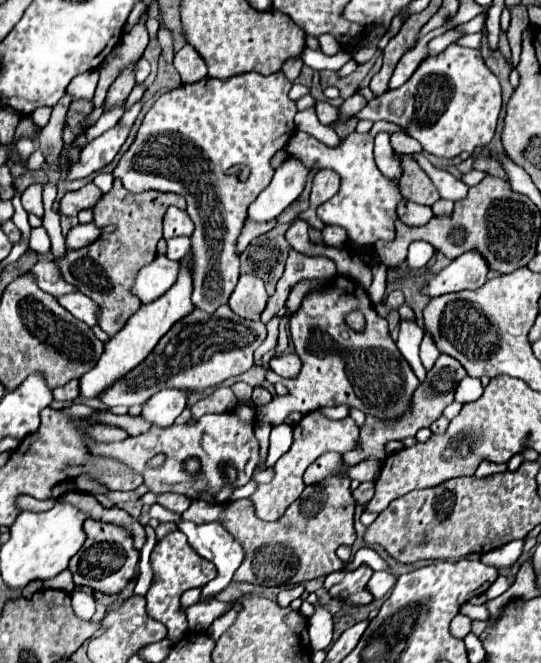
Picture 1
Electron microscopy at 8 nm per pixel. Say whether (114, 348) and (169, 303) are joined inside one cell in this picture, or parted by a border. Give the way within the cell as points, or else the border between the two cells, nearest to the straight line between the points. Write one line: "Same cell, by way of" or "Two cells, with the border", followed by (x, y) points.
Same cell, by way of (168, 318), (172, 303)

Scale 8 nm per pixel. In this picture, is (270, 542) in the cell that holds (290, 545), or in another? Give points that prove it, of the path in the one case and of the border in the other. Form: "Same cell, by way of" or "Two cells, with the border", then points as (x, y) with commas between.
Same cell, by way of (280, 538)

